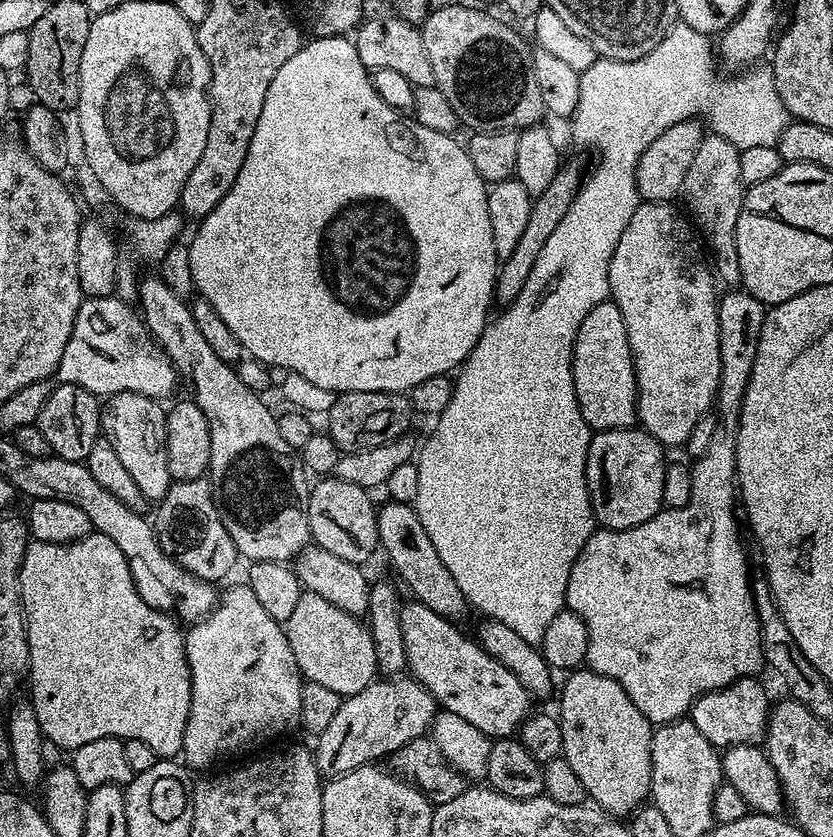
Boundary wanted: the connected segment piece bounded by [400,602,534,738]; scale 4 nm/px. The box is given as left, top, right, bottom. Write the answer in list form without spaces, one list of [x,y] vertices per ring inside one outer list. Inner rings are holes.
[[[419,602],[405,603],[400,609],[402,622],[402,642],[406,642],[407,671],[423,688],[436,699],[443,711],[458,714],[458,718],[466,718],[470,726],[478,726],[482,734],[490,738],[508,738],[528,719],[534,704],[533,697],[528,695],[526,686],[518,682],[518,678],[502,666],[471,635],[459,632],[457,625],[451,620],[442,618],[430,610],[430,606]]]

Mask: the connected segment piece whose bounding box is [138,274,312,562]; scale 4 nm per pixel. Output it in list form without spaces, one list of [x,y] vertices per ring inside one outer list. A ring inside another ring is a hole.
[[[160,274],[139,281],[139,300],[138,308],[144,325],[176,367],[179,379],[188,380],[192,387],[191,399],[195,400],[202,414],[206,414],[206,422],[210,422],[210,462],[206,476],[212,482],[212,497],[216,500],[216,509],[220,511],[222,526],[226,526],[230,538],[234,538],[237,553],[243,559],[245,556],[248,562],[295,561],[297,554],[309,547],[312,540],[307,514],[310,476],[300,460],[299,451],[282,438],[276,421],[277,413],[264,405],[265,397],[261,393],[250,390],[250,386],[242,382],[233,365],[222,362],[222,358],[214,354],[214,349],[198,330],[198,322],[194,322],[189,301],[176,294]]]

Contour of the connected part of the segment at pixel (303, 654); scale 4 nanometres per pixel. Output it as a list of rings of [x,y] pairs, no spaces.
[[[301,591],[298,606],[290,613],[290,618],[283,621],[282,627],[290,642],[290,650],[294,650],[294,662],[298,662],[298,670],[305,681],[318,682],[318,686],[326,686],[343,698],[358,694],[358,690],[366,690],[366,686],[377,679],[374,638],[367,623],[351,616],[346,610],[338,610],[334,602],[328,602],[313,592]]]

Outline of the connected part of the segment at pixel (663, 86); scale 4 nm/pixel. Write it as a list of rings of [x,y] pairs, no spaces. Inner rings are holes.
[[[678,22],[668,31],[666,38],[662,38],[662,42],[658,42],[658,46],[654,46],[654,50],[650,50],[650,54],[630,62],[598,58],[594,62],[594,66],[590,66],[580,73],[578,106],[576,107],[576,115],[571,117],[570,124],[572,124],[572,136],[578,143],[600,144],[600,157],[597,158],[596,165],[592,168],[592,177],[589,180],[587,177],[581,183],[580,192],[574,198],[570,210],[566,210],[562,222],[558,222],[557,228],[554,229],[554,234],[550,234],[550,238],[546,238],[546,246],[542,246],[542,254],[538,254],[538,262],[534,262],[534,270],[530,270],[530,278],[526,278],[526,286],[522,286],[522,294],[518,294],[518,298],[514,298],[514,302],[501,311],[504,313],[497,320],[495,317],[485,327],[474,346],[474,350],[460,365],[458,375],[452,385],[450,406],[446,406],[446,410],[440,413],[435,421],[437,424],[436,429],[432,432],[432,437],[425,444],[422,444],[418,452],[418,459],[415,461],[418,470],[418,498],[414,507],[422,526],[426,526],[426,534],[430,534],[430,542],[434,542],[434,550],[438,550],[438,558],[442,558],[442,562],[446,562],[446,570],[450,570],[450,574],[454,574],[454,582],[458,582],[462,594],[475,611],[477,608],[478,611],[484,612],[480,614],[485,617],[510,626],[510,630],[514,630],[521,638],[526,638],[526,642],[531,644],[539,645],[546,631],[546,626],[550,626],[550,622],[554,619],[554,614],[565,611],[566,582],[570,582],[570,570],[574,566],[582,546],[586,546],[586,542],[598,527],[596,515],[592,513],[592,499],[588,493],[588,483],[586,482],[586,454],[594,433],[589,428],[586,418],[582,418],[582,410],[578,406],[578,398],[574,390],[574,374],[572,373],[572,347],[576,341],[578,326],[582,326],[582,318],[586,318],[586,314],[590,314],[590,310],[594,310],[594,306],[609,299],[610,258],[618,246],[618,238],[622,238],[630,218],[634,218],[634,210],[639,208],[642,203],[640,191],[636,185],[636,167],[640,161],[640,156],[646,150],[646,146],[650,146],[650,142],[654,142],[654,138],[658,138],[658,134],[662,134],[667,128],[683,120],[704,119],[713,133],[728,140],[739,150],[759,146],[776,147],[778,138],[782,138],[782,130],[786,130],[786,126],[790,123],[786,106],[782,102],[782,98],[778,98],[778,86],[774,86],[771,67],[752,66],[743,74],[733,75],[736,76],[733,80],[723,80],[716,73],[718,60],[714,55],[713,41],[711,44],[708,40],[711,40],[709,33],[699,32],[686,23]]]

